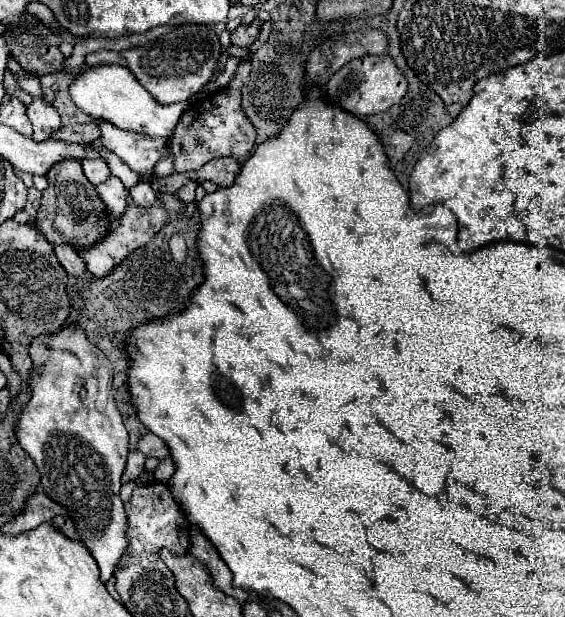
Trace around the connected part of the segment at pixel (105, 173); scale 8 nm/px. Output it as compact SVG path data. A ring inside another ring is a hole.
M85 159L85 161L81 161L81 167L83 167L85 177L93 185L103 183L111 175L111 171L109 171L109 167L107 167L107 163L103 159Z

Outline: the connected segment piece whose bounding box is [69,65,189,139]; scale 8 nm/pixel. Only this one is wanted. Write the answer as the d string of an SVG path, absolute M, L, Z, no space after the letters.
M117 65L93 67L87 73L79 75L71 83L69 95L77 107L81 107L89 115L97 115L97 119L105 119L125 131L143 133L149 137L165 137L165 139L169 139L173 135L173 129L181 121L181 117L189 105L189 103L173 103L173 105L157 103L139 85L139 81L133 77L133 73L129 69L117 67Z

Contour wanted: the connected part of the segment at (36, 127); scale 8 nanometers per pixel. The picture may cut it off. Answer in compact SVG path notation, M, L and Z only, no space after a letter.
M33 99L33 103L27 107L27 117L33 125L33 141L45 141L51 137L51 133L61 129L59 113L43 99Z

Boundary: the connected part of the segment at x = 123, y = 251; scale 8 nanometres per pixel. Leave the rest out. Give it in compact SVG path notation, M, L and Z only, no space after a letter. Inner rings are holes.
M155 201L149 209L137 207L137 205L127 205L119 225L115 227L113 233L109 233L109 237L105 237L105 241L101 245L97 245L97 249L89 249L89 253L85 253L85 263L87 269L95 275L95 277L107 277L127 255L131 255L135 249L147 245L153 235L167 223L167 211L163 207L161 201Z

